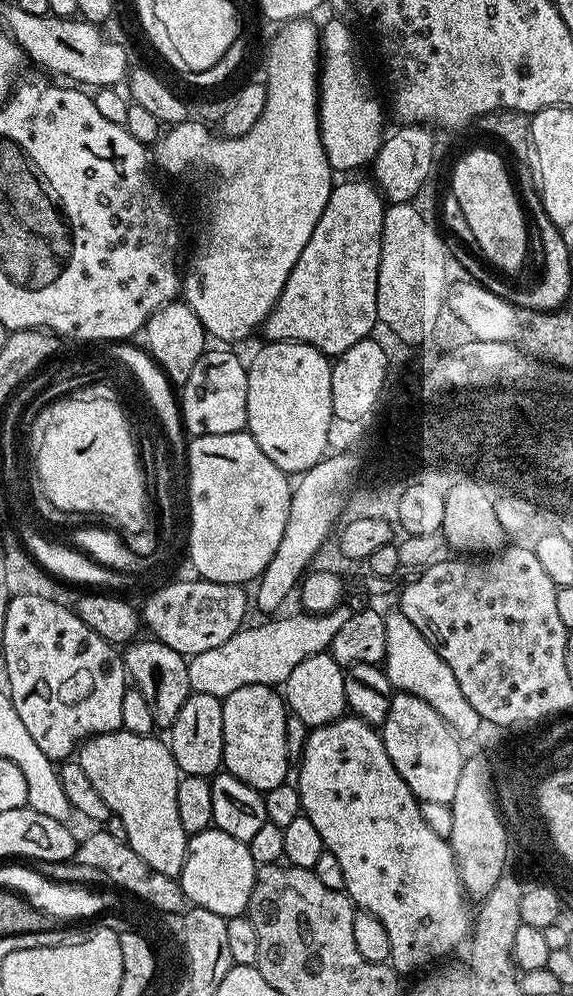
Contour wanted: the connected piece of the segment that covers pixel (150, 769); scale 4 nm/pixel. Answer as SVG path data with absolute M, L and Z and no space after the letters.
M103 732L100 736L90 736L78 749L78 762L82 770L86 770L86 778L94 785L94 790L102 794L102 802L106 802L109 813L122 818L128 835L127 843L146 862L146 866L154 866L158 874L179 877L184 859L188 853L190 834L182 830L182 821L178 818L178 782L182 775L172 757L172 749L167 743L156 740L155 735L139 736L133 732Z

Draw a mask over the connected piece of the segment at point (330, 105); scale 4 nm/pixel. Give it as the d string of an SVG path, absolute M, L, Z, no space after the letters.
M332 20L322 28L320 137L328 165L337 173L371 165L386 139L384 112L360 77L352 32L340 20Z

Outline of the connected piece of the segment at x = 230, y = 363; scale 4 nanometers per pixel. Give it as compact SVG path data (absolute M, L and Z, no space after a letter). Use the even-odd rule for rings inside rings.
M220 348L200 355L179 393L179 410L189 437L234 434L245 431L248 423L248 369L245 361Z

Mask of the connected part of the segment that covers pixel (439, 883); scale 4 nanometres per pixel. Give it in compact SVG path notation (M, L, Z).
M345 714L334 722L309 731L304 753L301 754L298 761L298 767L300 767L298 789L300 791L301 813L307 820L314 822L318 834L322 834L322 842L326 851L334 854L334 858L338 858L338 866L342 866L342 878L344 879L343 891L347 892L353 905L357 909L374 914L374 918L378 918L382 922L382 926L386 926L386 934L390 937L390 963L397 973L405 974L404 972L416 971L416 973L419 973L421 970L440 962L435 962L435 960L450 955L463 940L465 943L474 927L474 908L473 905L472 908L468 905L470 897L464 890L463 882L460 881L456 855L452 853L452 846L448 840L438 838L438 834L434 834L434 830L430 830L430 826L426 826L426 818L422 818L420 801L416 799L416 796L410 790L410 786L406 786L402 774L398 774L398 770L394 770L394 762L390 762L390 754L386 754L383 735L373 725L367 724L364 720L359 720L357 716Z

